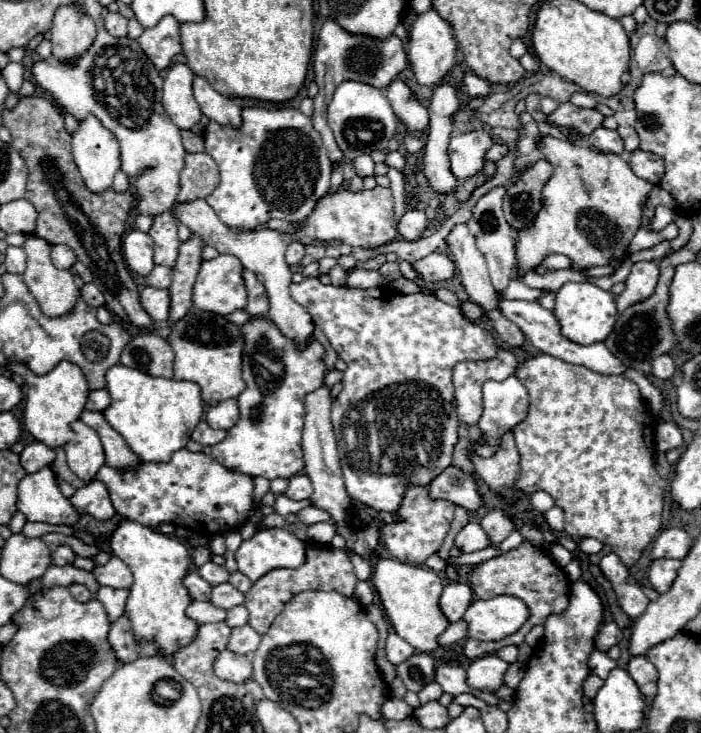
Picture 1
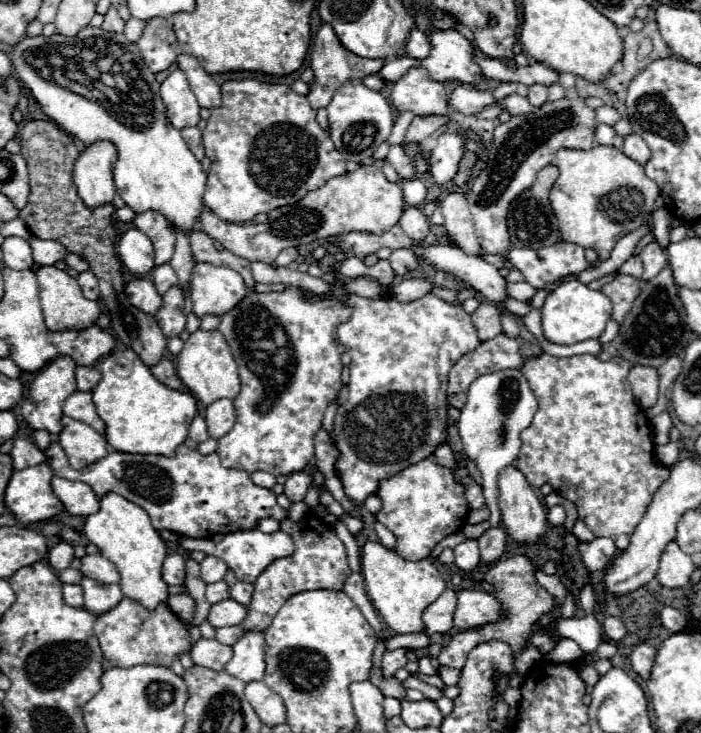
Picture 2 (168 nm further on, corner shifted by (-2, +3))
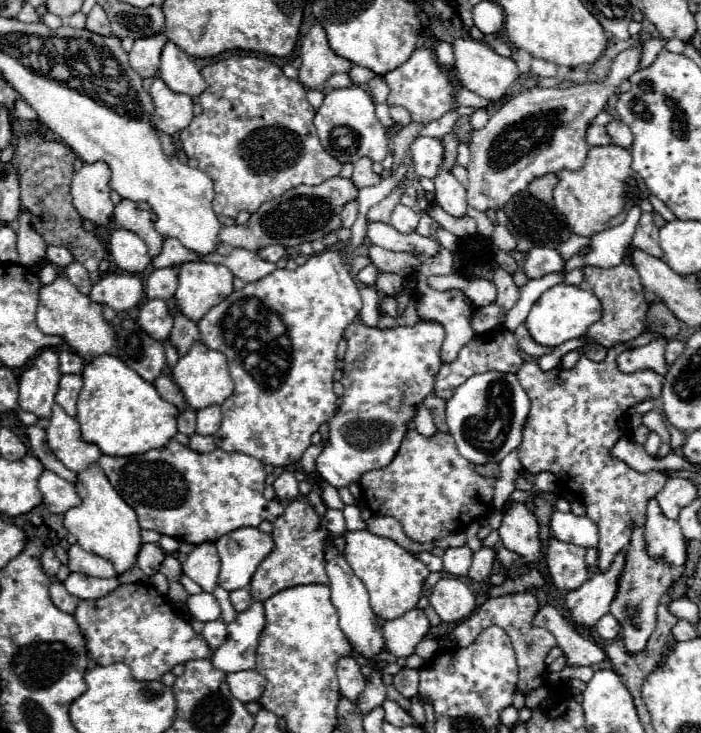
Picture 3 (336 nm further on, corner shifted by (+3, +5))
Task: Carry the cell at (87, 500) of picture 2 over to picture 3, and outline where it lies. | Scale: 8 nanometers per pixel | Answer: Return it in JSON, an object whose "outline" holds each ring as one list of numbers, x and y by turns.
{"outline":[[50,470,42,472,42,476,38,480,38,488,44,496,44,504,54,514,64,514,66,510,80,504,80,496,76,492,76,486,72,482,56,476]]}

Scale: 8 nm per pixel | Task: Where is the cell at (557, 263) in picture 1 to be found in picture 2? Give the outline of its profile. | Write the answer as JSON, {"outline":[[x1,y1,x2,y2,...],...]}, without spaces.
{"outline":[[557,242,553,246,547,246,547,248,541,248,541,250,529,250,529,248,511,248,509,254,501,256,501,254,485,254,485,250,481,250,479,254,485,262,497,266,497,268,503,268,507,266,509,262,519,268,525,276,525,282,529,282,533,288,545,288,547,284,551,284,553,280,561,278,561,276,567,276,567,274,579,274,587,268,591,268,591,264,585,260,585,250,577,244,569,244,569,242]]}

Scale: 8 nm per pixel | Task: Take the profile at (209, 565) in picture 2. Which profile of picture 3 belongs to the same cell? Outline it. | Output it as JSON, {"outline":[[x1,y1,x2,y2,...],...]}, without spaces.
{"outline":[[204,542,194,546,182,568,184,574,190,576,196,584,200,584,204,592,212,592,214,586,218,584,218,574,220,574,220,556,216,552,214,542]]}

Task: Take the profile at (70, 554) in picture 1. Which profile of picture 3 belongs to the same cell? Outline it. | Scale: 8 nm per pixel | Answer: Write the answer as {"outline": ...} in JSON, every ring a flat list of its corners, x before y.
{"outline":[[52,548,44,550,44,554,42,554,42,568,44,568,46,574,56,576,56,572,58,572,58,568,60,568,60,560,56,558,56,554,54,554]]}

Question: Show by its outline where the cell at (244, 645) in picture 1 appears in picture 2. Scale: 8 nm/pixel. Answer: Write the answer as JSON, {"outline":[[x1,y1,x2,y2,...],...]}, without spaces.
{"outline":[[227,626,227,628,219,628,215,632,215,638,221,642,221,644,227,644,227,646,233,646,239,638,241,638,243,630,241,626]]}

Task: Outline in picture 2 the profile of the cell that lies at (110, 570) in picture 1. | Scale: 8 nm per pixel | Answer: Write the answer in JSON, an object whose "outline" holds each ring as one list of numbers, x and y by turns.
{"outline":[[93,554,93,556,83,556,81,560,81,568,85,578,97,580,101,584,117,584,119,582,119,572,113,566,113,562,109,562,107,558,103,558,101,554]]}

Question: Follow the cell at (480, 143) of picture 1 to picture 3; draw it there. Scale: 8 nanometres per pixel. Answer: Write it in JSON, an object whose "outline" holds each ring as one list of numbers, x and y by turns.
{"outline":[[416,138,410,146,412,166,418,178,436,178,442,160,444,160,444,144,438,138]]}

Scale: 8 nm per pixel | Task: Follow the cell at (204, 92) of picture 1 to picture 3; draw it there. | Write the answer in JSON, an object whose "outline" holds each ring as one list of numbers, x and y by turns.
{"outline":[[172,42,162,50,162,78,174,92,184,92,192,98,200,96,208,88,194,60]]}

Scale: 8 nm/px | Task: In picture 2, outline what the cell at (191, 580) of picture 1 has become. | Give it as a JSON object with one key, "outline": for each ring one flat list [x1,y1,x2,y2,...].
{"outline":[[167,554,165,562,163,562,163,572,161,576,165,578,167,584,183,584,185,578,185,564,183,564,183,556,181,554]]}

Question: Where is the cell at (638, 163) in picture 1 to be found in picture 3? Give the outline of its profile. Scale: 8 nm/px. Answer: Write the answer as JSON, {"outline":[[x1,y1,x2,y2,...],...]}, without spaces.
{"outline":[[618,118,612,120,612,122,606,126,606,130,608,130,610,138,612,138,612,144,622,146,622,148,626,148,626,150,632,148,632,144,634,144,634,136,632,136,630,128,628,128,622,120,618,120]]}

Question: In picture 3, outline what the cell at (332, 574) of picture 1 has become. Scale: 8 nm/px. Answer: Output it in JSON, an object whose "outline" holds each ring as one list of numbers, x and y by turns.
{"outline":[[306,500,290,502,280,518,274,522,272,530,274,538,274,550,264,558,264,562,258,566,256,574,250,582,250,594,254,600,266,602,274,594,302,584,328,584,326,574,326,550,332,544,328,530,322,528,318,514]]}

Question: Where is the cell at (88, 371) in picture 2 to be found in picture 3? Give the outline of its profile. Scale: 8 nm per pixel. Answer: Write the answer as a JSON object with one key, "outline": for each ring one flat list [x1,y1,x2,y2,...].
{"outline":[[60,352,58,358,60,358,62,374,82,374,86,366,86,362,78,354,72,354,72,352]]}

